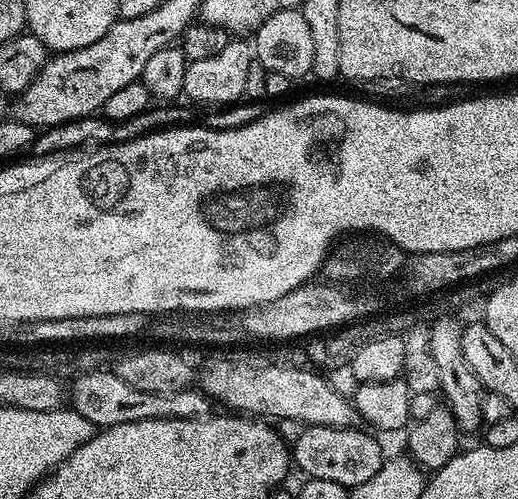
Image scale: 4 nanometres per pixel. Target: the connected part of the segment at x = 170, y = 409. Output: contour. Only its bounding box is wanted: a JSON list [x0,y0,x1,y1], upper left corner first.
[71,370,214,430]

